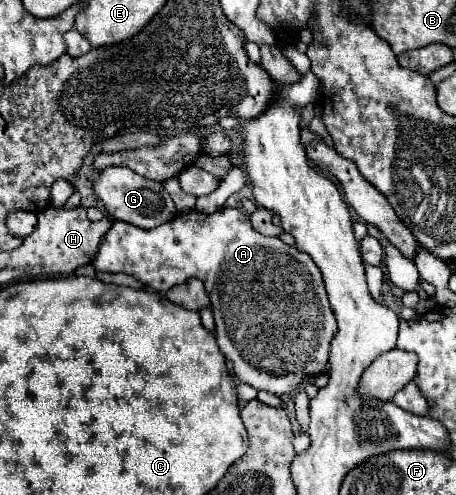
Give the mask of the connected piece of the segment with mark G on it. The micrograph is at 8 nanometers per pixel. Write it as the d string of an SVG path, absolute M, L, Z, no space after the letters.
M109 166L107 170L101 170L97 180L93 182L93 192L99 196L99 200L103 200L105 210L111 218L129 222L129 224L145 228L145 230L161 226L163 222L169 222L177 214L175 204L171 202L171 196L163 190L163 186L159 182L143 178L125 166L119 166L119 168Z

